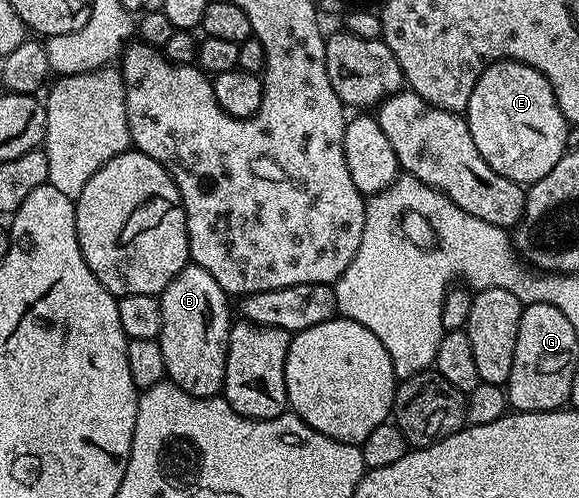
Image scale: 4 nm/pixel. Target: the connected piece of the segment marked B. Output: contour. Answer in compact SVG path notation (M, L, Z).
M187 265L165 287L158 300L162 332L159 333L157 341L160 353L164 353L166 379L184 389L184 393L188 393L194 399L212 399L221 396L226 385L226 350L232 326L230 307L226 302L228 296L220 289L220 285L216 285L216 277L212 277L212 273L208 273L203 267L193 265Z

